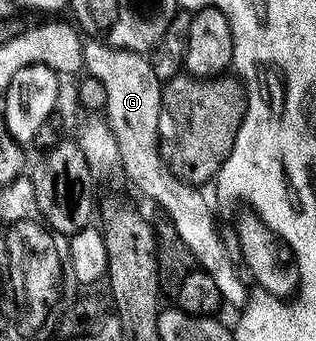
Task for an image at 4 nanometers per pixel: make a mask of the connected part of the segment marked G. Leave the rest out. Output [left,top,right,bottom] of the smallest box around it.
[84,39,250,307]

